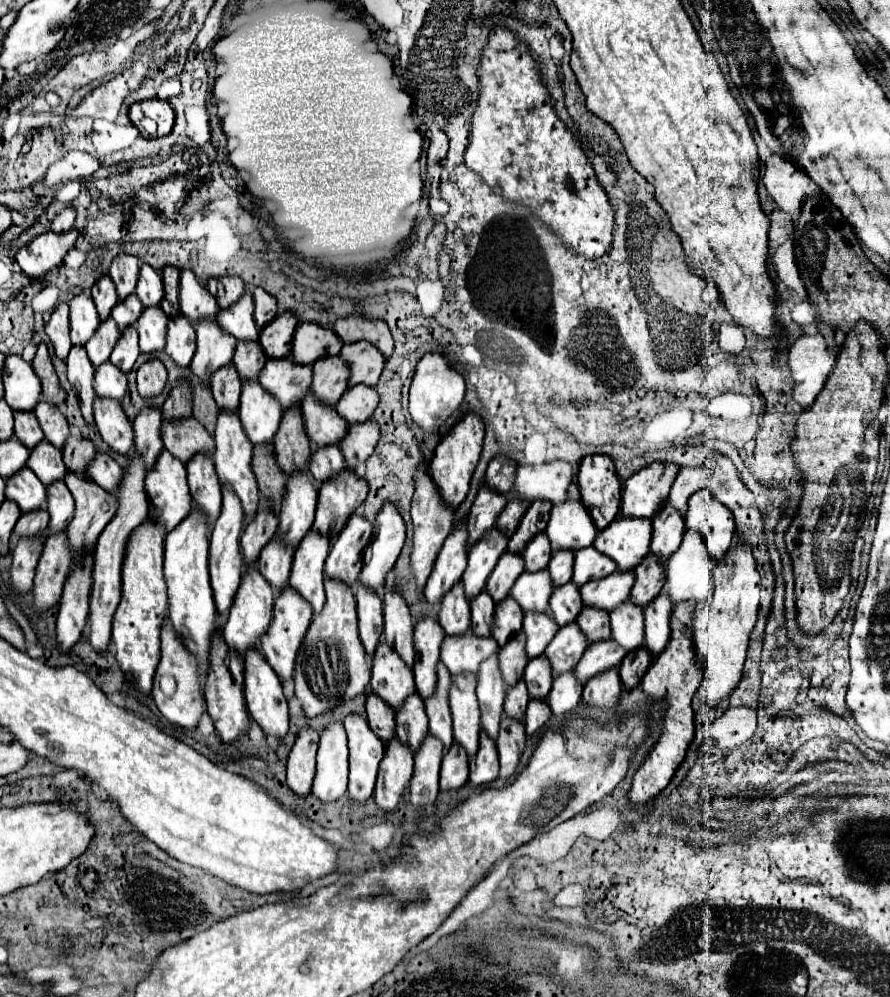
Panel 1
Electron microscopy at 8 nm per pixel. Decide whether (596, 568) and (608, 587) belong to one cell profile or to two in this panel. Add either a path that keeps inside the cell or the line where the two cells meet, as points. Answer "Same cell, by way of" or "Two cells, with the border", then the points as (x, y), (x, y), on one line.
Two cells, with the border (580, 589), (584, 585), (588, 585), (589, 582), (601, 581), (601, 578), (609, 577), (611, 574), (614, 574), (617, 571)

